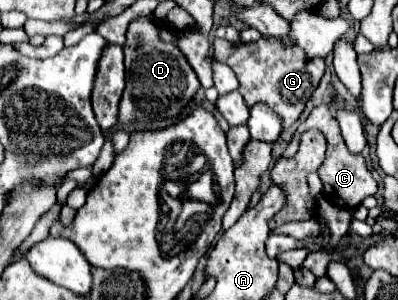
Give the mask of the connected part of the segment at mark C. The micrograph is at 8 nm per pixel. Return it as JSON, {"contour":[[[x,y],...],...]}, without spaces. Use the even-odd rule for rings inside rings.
{"contour":[[[316,108],[316,110],[310,112],[310,116],[298,126],[294,138],[290,140],[288,148],[284,150],[284,158],[290,158],[292,154],[296,154],[298,144],[300,144],[300,134],[306,132],[306,130],[310,130],[310,128],[318,128],[318,130],[324,134],[326,142],[328,142],[328,146],[326,146],[326,158],[324,158],[322,166],[318,168],[318,176],[320,176],[322,182],[324,182],[324,198],[330,200],[332,204],[340,206],[340,208],[354,210],[354,208],[358,208],[358,206],[362,204],[362,200],[364,200],[366,196],[374,196],[376,190],[378,190],[378,184],[376,184],[376,180],[372,178],[372,172],[368,170],[368,166],[366,166],[366,162],[364,162],[364,158],[362,158],[360,154],[348,152],[344,140],[342,140],[342,134],[340,134],[338,120],[334,120],[334,116],[330,114],[328,108],[320,108],[320,110]]]}

